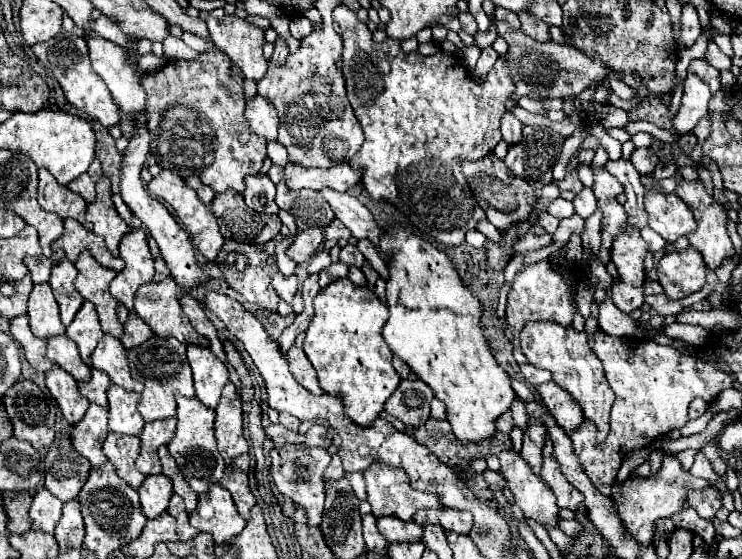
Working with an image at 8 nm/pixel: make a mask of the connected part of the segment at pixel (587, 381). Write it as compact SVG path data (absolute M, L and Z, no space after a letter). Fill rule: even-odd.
M526 322L526 326L520 332L520 348L526 354L528 362L538 368L548 368L552 372L552 378L568 390L582 406L584 418L592 420L598 428L598 444L604 442L604 438L610 432L610 408L614 402L614 392L610 384L606 382L602 360L590 350L586 332L578 332L568 326L558 326L558 322Z

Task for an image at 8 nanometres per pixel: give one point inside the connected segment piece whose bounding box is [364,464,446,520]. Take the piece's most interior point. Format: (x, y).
(389, 492)

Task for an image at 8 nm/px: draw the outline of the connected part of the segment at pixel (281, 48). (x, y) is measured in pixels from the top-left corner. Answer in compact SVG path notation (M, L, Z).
M278 36L276 48L274 48L274 54L272 54L270 62L274 62L274 66L282 66L282 62L286 62L286 56L288 56L288 46L286 46L284 38Z

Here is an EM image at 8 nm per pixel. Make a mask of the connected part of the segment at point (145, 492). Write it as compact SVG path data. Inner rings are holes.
M156 474L144 480L144 484L138 488L138 494L140 494L144 516L152 520L152 518L158 518L158 514L166 510L168 500L174 492L172 492L170 478L166 478L164 474Z

